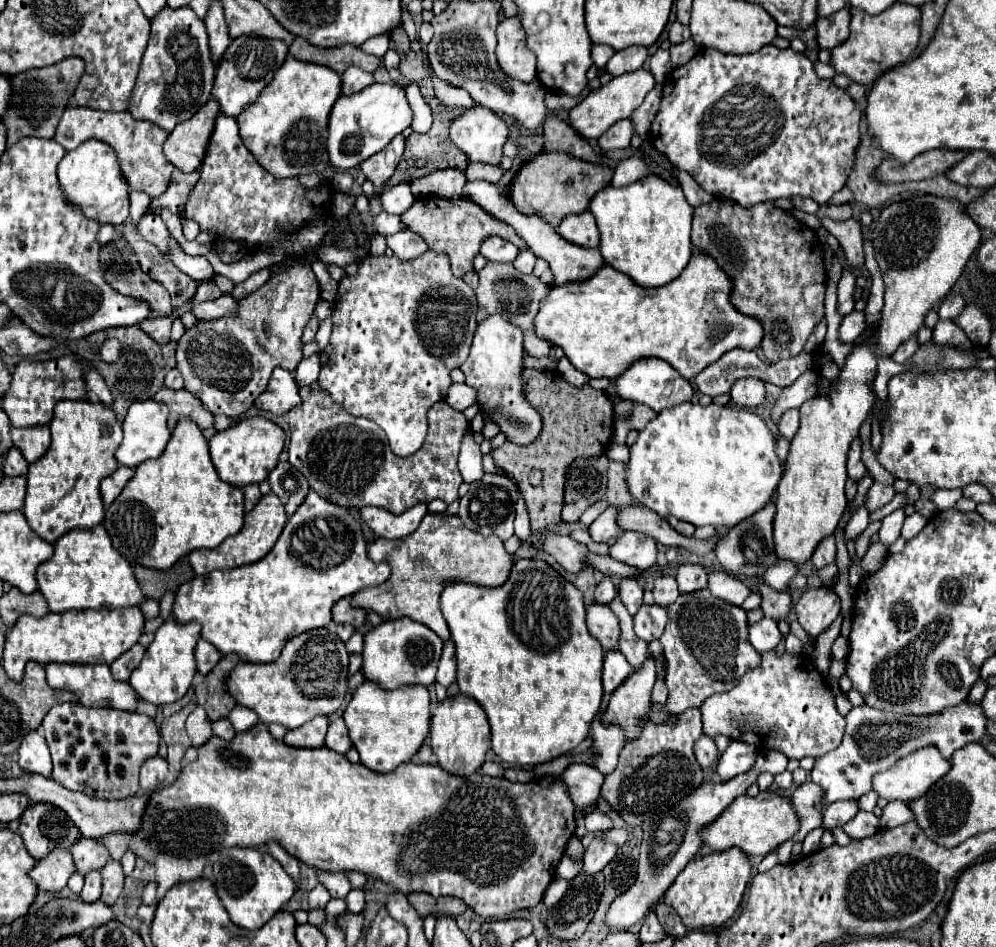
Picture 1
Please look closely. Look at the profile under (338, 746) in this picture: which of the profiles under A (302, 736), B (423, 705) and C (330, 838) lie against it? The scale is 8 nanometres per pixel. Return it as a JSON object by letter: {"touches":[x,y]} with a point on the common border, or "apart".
{"A":{"touches":[326,732]},"B":{"touches":[347,730]},"C":{"touches":[333,750]}}

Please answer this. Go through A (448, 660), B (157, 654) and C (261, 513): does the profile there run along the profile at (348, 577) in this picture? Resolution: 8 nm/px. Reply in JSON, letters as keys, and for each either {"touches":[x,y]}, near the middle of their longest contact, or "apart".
{"A":"apart","B":{"touches":[189,622]},"C":{"touches":[246,563]}}

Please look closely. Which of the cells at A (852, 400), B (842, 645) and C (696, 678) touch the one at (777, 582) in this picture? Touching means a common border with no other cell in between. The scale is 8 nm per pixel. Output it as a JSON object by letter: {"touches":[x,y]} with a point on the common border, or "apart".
{"A":{"touches":[789,561]},"B":"apart","C":"apart"}

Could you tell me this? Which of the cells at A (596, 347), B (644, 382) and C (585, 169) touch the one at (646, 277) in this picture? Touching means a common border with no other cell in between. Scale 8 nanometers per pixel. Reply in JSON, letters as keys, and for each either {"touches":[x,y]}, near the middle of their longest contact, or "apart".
{"A":{"touches":[642,285]},"B":"apart","C":{"touches":[596,193]}}

